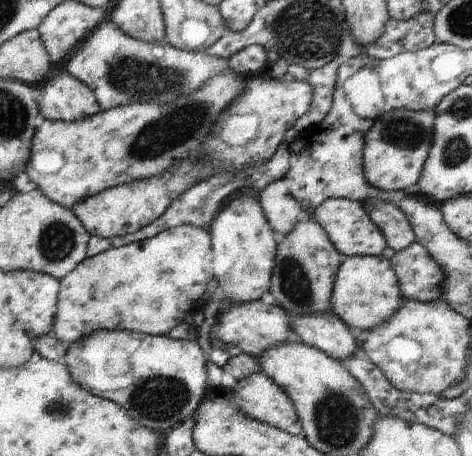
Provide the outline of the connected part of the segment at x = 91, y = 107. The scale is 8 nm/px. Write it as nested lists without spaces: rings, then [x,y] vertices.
[[[60,72],[52,80],[46,79],[40,89],[39,110],[46,119],[74,122],[102,112],[92,89],[68,72]]]

